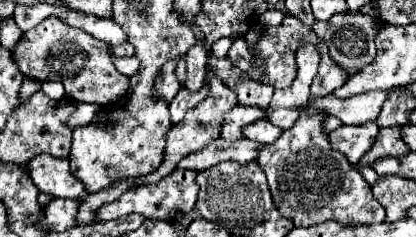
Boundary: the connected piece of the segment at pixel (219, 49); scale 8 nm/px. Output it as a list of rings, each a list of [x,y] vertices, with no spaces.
[[[221,38],[212,46],[212,56],[215,58],[223,58],[226,57],[226,54],[228,53],[228,50],[230,46],[232,45],[233,39],[231,38]]]

